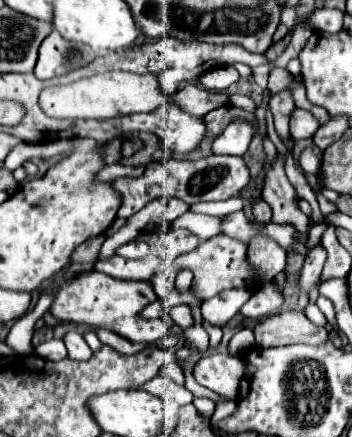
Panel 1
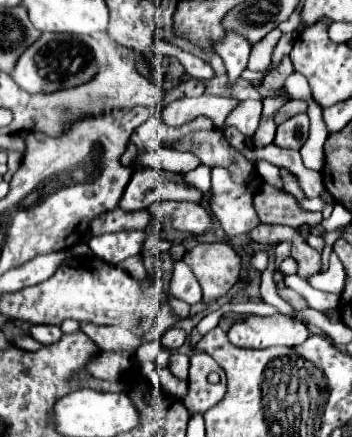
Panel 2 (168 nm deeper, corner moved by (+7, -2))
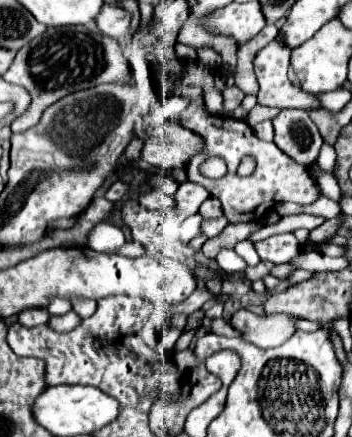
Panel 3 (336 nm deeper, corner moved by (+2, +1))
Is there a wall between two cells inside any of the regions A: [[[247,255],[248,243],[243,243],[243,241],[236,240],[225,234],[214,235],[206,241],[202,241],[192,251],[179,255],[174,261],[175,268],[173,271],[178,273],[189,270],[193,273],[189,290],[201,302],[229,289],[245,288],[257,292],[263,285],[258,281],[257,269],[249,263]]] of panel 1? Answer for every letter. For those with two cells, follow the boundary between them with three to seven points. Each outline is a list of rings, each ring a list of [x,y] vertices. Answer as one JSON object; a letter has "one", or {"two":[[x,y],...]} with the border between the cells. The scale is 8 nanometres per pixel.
{"A":"one"}

